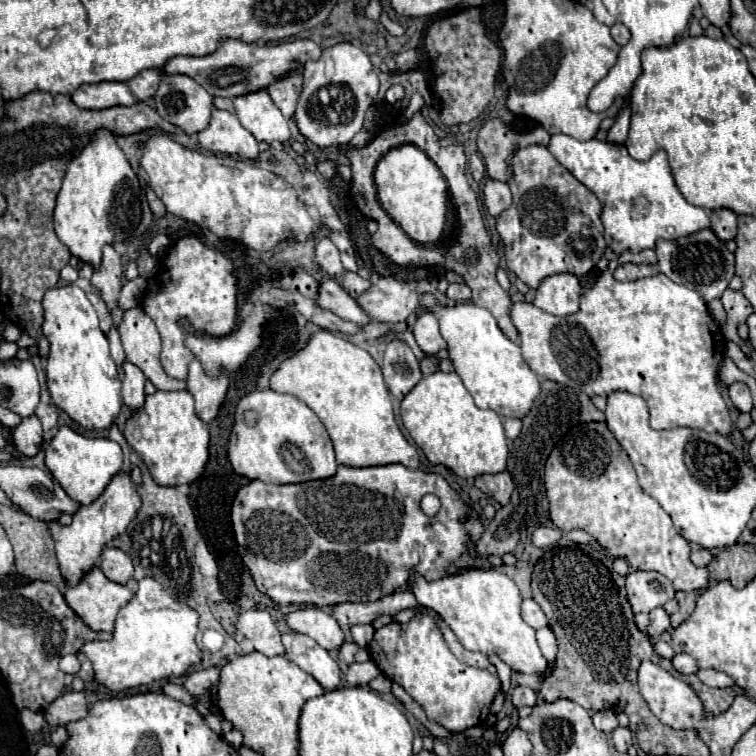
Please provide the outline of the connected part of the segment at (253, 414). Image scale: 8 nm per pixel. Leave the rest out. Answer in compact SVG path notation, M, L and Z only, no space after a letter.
M255 390L239 400L229 440L233 470L249 480L267 484L295 484L331 478L337 470L331 438L317 414L291 394Z

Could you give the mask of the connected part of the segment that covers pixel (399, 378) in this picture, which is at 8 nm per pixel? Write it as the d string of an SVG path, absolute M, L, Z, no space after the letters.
M393 340L387 344L381 370L391 396L397 400L401 400L421 380L419 360L403 340Z

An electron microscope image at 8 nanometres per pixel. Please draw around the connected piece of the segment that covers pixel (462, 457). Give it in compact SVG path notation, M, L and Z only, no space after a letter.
M435 372L423 378L401 402L401 420L431 464L451 468L461 478L505 470L507 438L497 412L479 410L457 372Z

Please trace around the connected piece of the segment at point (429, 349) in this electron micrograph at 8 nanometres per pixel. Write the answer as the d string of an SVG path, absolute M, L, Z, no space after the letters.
M423 312L417 318L417 322L413 326L413 336L415 336L419 348L427 356L433 356L433 354L437 354L437 352L447 348L447 342L443 340L443 336L439 332L439 322L433 316L433 312Z

